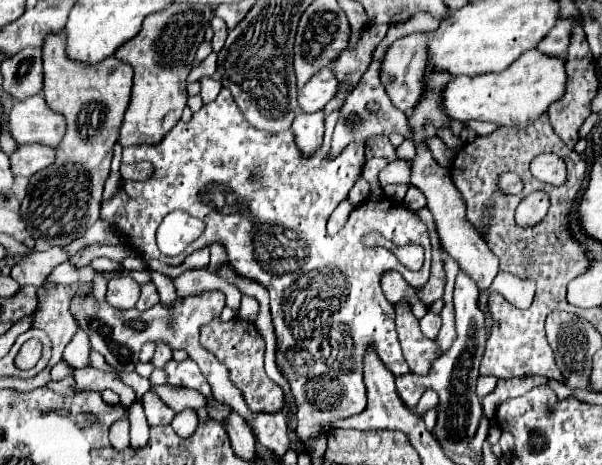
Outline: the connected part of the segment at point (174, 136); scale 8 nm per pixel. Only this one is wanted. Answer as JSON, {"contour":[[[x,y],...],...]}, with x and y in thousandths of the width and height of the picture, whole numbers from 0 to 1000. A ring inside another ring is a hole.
{"contour":[[[369,191],[369,200],[355,222],[339,226],[329,243],[319,247],[316,260],[299,256],[266,308],[206,316],[206,333],[203,333],[206,351],[249,346],[256,355],[256,376],[246,389],[206,385],[203,402],[189,415],[189,424],[169,432],[169,449],[166,449],[166,471],[183,484],[193,484],[196,497],[203,497],[203,505],[216,510],[219,531],[229,535],[229,544],[243,561],[276,557],[266,553],[256,514],[269,462],[289,449],[309,449],[319,467],[336,471],[342,480],[342,492],[302,548],[296,548],[296,561],[289,561],[286,570],[299,570],[319,540],[362,518],[375,527],[379,566],[392,574],[399,591],[415,596],[445,622],[452,695],[462,725],[458,785],[465,802],[475,811],[482,828],[482,845],[495,875],[492,931],[502,948],[542,940],[551,927],[548,910],[561,901],[578,901],[608,880],[608,832],[601,819],[601,768],[605,768],[601,755],[611,738],[625,742],[628,768],[654,806],[668,806],[681,798],[668,768],[668,751],[654,708],[654,656],[638,647],[631,622],[631,591],[645,578],[664,583],[668,596],[681,596],[684,617],[701,617],[714,591],[711,492],[681,449],[674,449],[668,437],[658,437],[651,428],[638,428],[631,437],[618,437],[618,432],[598,437],[581,458],[578,480],[561,505],[548,510],[542,501],[545,471],[535,471],[535,480],[522,480],[522,488],[515,488],[515,497],[522,497],[522,514],[502,514],[502,505],[515,505],[515,497],[502,497],[502,428],[515,419],[515,411],[502,402],[502,394],[508,394],[502,376],[581,376],[581,402],[575,402],[568,419],[548,419],[548,445],[522,445],[522,454],[555,454],[555,445],[561,445],[561,437],[568,437],[568,428],[578,424],[578,411],[585,406],[605,355],[605,308],[581,308],[561,338],[548,342],[548,303],[558,260],[561,260],[561,239],[542,252],[542,286],[535,316],[518,338],[505,342],[492,320],[485,282],[472,282],[458,290],[442,290],[435,282],[425,282],[395,239],[382,196]],[[415,372],[425,372],[432,385],[429,389],[415,385]],[[615,497],[631,497],[635,505],[641,505],[641,514],[648,514],[658,527],[698,523],[708,540],[704,574],[698,583],[678,583],[651,540],[635,531],[625,535],[608,531],[601,523],[601,505]]]}

